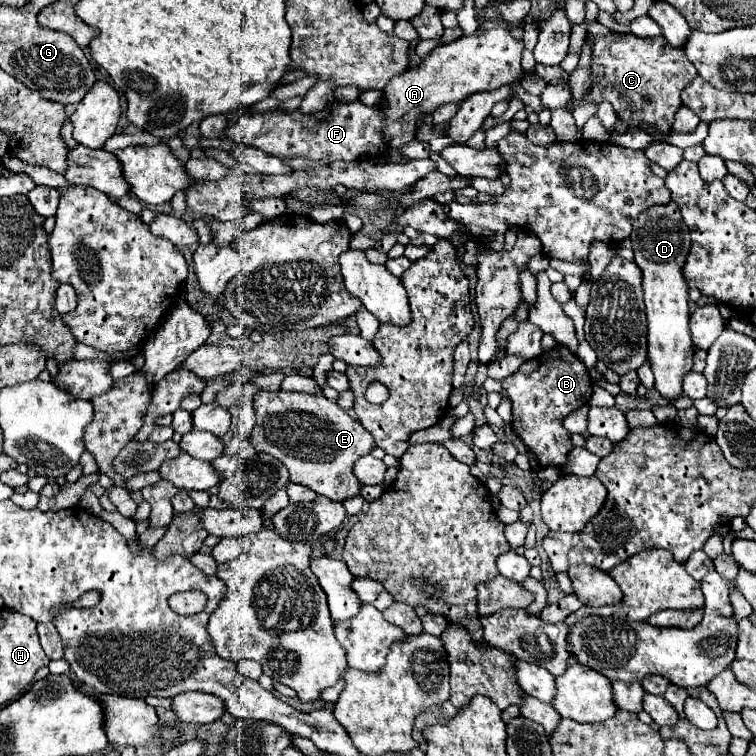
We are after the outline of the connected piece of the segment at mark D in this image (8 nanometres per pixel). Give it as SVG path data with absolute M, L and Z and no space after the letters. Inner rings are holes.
M675 202L655 204L633 222L631 242L635 250L635 264L643 270L643 290L647 308L647 352L655 374L655 390L675 402L683 394L683 378L693 368L693 342L689 332L689 308L687 308L687 282L681 274L681 266L687 258L691 238L689 228L683 222Z

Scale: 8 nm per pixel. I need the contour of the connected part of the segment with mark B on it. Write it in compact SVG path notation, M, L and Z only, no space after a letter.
M557 344L547 356L525 362L515 374L503 380L503 390L509 394L513 402L513 418L511 426L527 446L527 450L539 460L541 468L557 466L561 468L567 462L569 452L575 448L571 444L571 432L563 426L563 420L573 410L589 404L593 394L591 376L577 354L573 354L567 346Z

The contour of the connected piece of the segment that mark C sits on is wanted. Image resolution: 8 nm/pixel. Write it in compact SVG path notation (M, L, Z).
M589 24L587 36L593 40L591 100L609 100L623 122L649 122L659 130L671 130L675 112L681 106L681 90L697 76L697 68L687 60L685 52L673 48L663 36L639 38L633 34L617 34L603 24Z

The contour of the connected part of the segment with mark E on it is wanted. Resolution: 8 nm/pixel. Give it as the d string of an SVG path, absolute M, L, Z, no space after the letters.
M261 390L253 398L253 408L257 422L251 444L257 452L265 452L281 460L291 474L291 482L303 484L337 502L361 494L363 484L353 474L353 464L355 460L371 454L375 440L371 432L367 432L363 424L349 416L337 402L305 392Z

